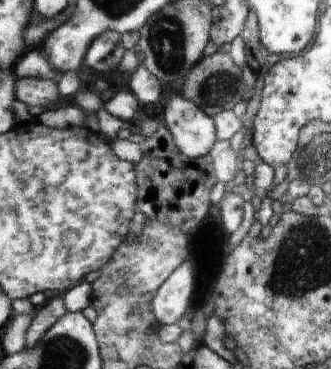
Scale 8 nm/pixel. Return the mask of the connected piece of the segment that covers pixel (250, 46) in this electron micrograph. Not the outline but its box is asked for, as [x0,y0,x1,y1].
[240,16,284,78]

